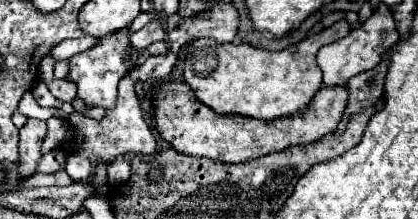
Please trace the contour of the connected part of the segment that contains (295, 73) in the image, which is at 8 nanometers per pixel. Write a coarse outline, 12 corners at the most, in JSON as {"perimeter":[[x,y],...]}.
{"perimeter":[[343,19],[283,51],[187,47],[185,83],[219,115],[263,121],[321,89],[317,51]]}

